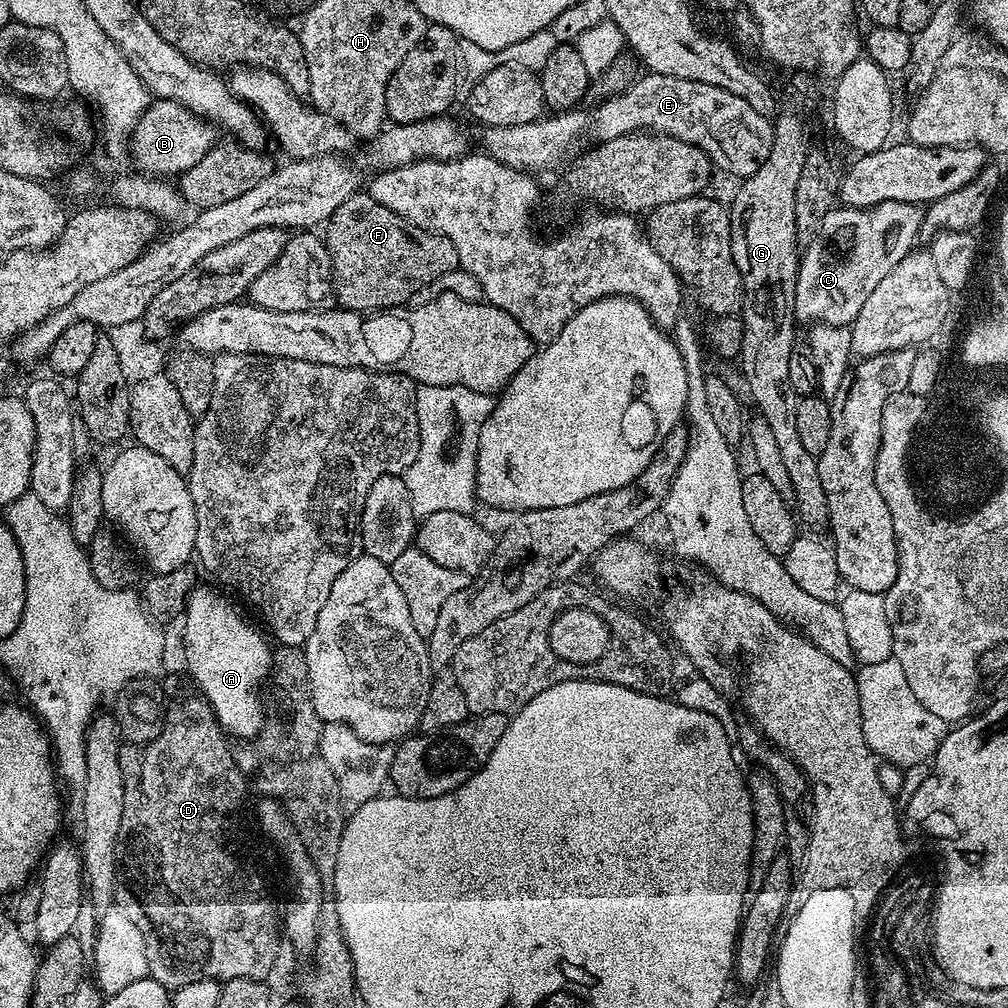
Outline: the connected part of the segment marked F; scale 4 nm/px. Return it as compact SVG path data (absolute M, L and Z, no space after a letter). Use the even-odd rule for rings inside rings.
M364 190L334 210L327 228L334 300L349 312L378 312L407 305L414 290L422 290L422 286L442 274L460 268L458 254L446 237L411 227L397 212L382 206Z

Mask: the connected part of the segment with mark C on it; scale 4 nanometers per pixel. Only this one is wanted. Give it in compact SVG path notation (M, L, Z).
M882 202L869 208L831 208L822 218L822 226L815 236L807 241L800 258L800 268L796 271L796 293L794 294L794 310L796 319L801 325L818 324L851 325L858 318L858 310L870 298L874 286L902 262L909 252L917 247L916 239L921 239L920 227L924 221L925 209L910 202Z

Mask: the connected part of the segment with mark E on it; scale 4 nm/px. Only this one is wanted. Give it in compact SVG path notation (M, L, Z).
M648 72L630 84L623 92L609 95L590 116L590 136L603 142L622 138L631 132L651 130L664 136L682 138L698 146L709 156L713 165L724 172L733 172L737 178L754 174L770 154L773 121L758 114L750 102L690 78L676 78L657 72Z

